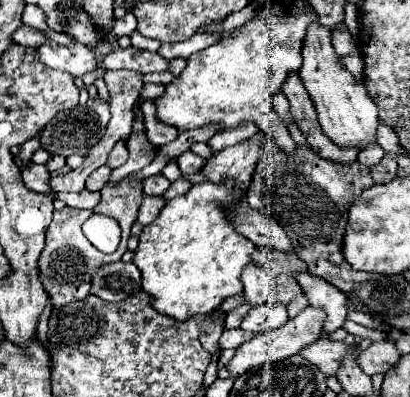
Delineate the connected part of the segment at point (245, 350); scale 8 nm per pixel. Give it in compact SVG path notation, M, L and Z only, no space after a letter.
M308 305L294 319L290 319L286 325L282 325L282 327L278 327L274 331L260 333L256 337L252 337L248 343L244 343L236 351L234 359L228 363L230 373L236 377L236 375L242 375L242 371L248 371L250 367L256 367L256 365L262 365L262 363L276 363L278 359L286 359L286 357L292 357L292 355L300 353L302 347L306 347L310 343L316 343L320 339L324 319L326 319L326 311L322 307Z

